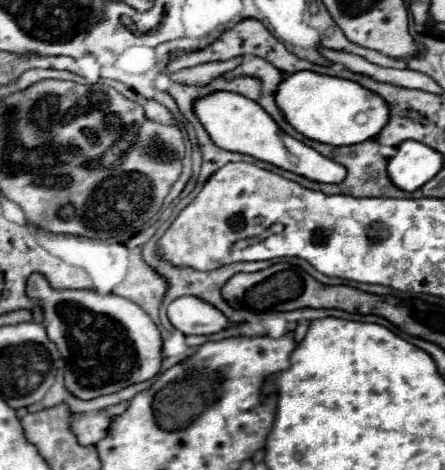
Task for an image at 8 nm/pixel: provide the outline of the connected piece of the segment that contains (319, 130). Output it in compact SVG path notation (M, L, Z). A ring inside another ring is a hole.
M298 71L280 81L276 89L276 105L286 121L304 137L328 145L356 145L374 139L388 121L388 107L380 95L360 87L354 81L312 71Z

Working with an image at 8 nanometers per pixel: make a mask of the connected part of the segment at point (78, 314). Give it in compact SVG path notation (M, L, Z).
M32 273L26 281L26 295L42 307L44 313L44 327L48 339L56 343L62 359L66 361L64 367L64 387L76 395L78 399L96 399L100 395L116 393L124 387L142 383L152 379L160 369L160 331L154 321L144 313L142 307L136 307L130 299L118 295L102 295L92 289L54 289L48 279L40 273Z

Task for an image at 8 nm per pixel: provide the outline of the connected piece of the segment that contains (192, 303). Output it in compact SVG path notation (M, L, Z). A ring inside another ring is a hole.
M196 297L174 299L168 305L168 319L184 335L212 335L230 327L230 321L216 307Z

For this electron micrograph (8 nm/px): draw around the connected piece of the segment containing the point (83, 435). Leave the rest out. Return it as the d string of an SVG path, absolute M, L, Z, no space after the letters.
M102 411L74 415L74 421L70 423L70 431L76 435L80 445L88 447L88 445L96 445L106 435L110 421L112 419L106 417Z

